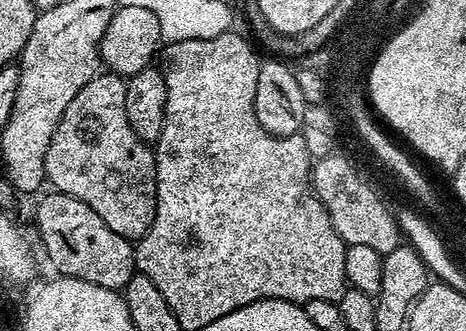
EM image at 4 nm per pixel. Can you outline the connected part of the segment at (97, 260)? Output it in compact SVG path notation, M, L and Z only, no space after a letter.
M49 191L36 205L36 229L57 274L86 279L86 283L98 283L98 287L123 291L126 283L130 283L138 271L133 242L118 235L118 231L110 231L110 227L102 223L102 218L90 211L86 203L82 203L82 199Z

